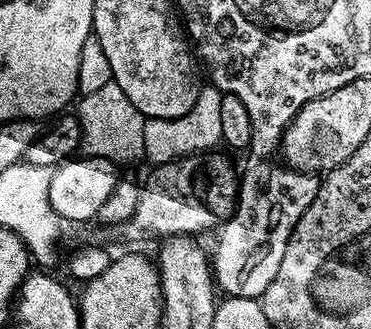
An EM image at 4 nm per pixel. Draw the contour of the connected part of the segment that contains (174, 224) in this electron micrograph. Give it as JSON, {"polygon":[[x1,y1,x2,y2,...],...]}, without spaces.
{"polygon":[[217,153,192,154,188,157,176,159,171,163,162,163,154,166,150,175,143,179,143,186,139,193,139,206,130,217,128,223,124,224,123,232,129,239,145,239,148,235,157,234,157,237,168,237,171,235,200,236,200,231,212,232,220,228,225,220,233,216,233,210,237,207,237,188,239,186,239,175,233,167,221,155]]}

